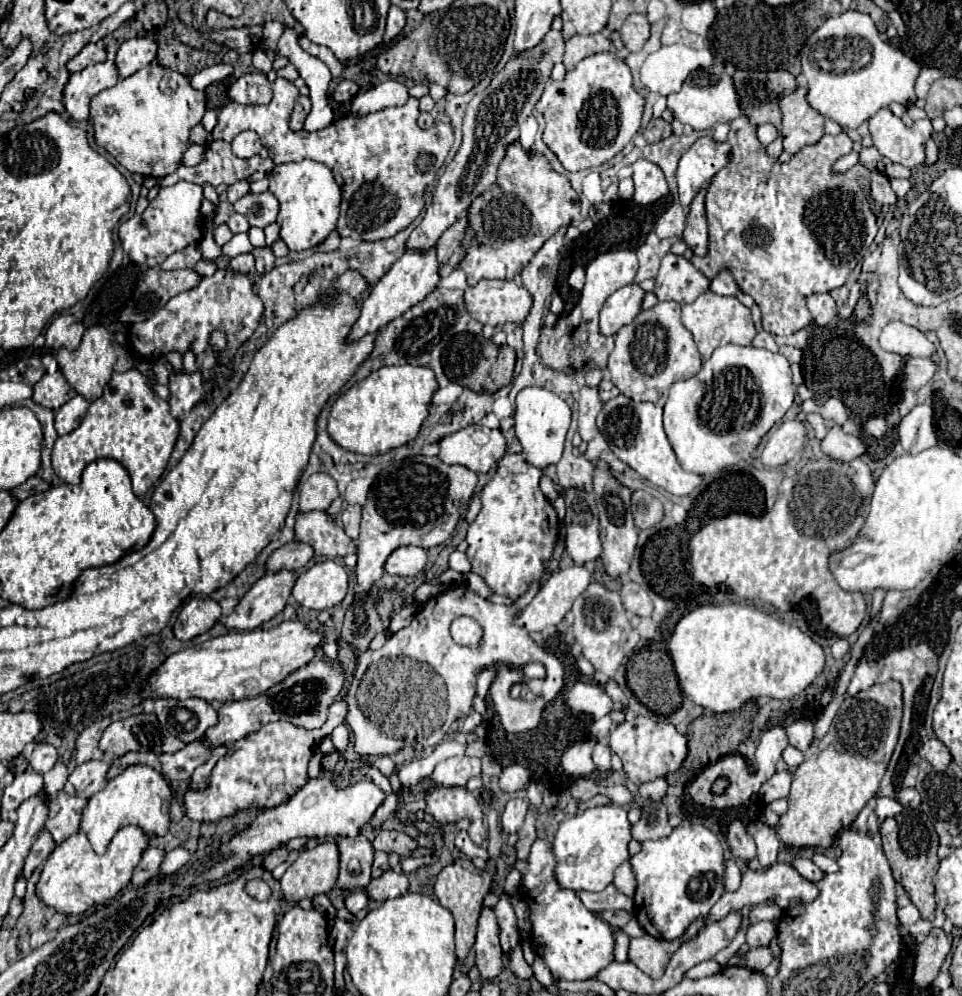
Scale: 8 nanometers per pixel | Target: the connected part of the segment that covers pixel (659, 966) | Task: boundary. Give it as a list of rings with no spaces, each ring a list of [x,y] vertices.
[[[701,916],[693,924],[689,924],[685,934],[679,936],[677,940],[673,940],[673,942],[657,940],[657,938],[647,936],[647,934],[641,936],[641,938],[631,938],[629,960],[639,970],[643,970],[647,976],[661,978],[667,964],[669,964],[669,956],[673,956],[673,952],[677,952],[677,948],[681,948],[685,942],[689,942],[703,926],[705,926],[705,916]]]

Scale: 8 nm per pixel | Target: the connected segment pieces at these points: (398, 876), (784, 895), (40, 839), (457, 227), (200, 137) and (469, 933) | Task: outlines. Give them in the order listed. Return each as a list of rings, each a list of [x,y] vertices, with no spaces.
[[[387,870],[383,872],[381,878],[371,880],[367,886],[367,894],[371,900],[383,902],[389,898],[399,898],[409,890],[409,880],[403,872],[395,872],[395,870]]]
[[[777,862],[777,864],[769,867],[762,872],[751,872],[747,870],[743,874],[743,882],[739,886],[737,892],[725,892],[719,902],[711,908],[711,912],[707,914],[707,924],[715,922],[715,920],[721,920],[725,918],[729,912],[735,912],[735,910],[741,910],[743,906],[755,906],[755,904],[761,904],[765,900],[773,900],[777,902],[783,910],[793,906],[793,904],[805,904],[805,902],[811,902],[813,898],[817,896],[817,886],[807,882],[803,876],[799,876],[797,870],[793,870],[789,864],[785,862]]]
[[[41,832],[39,836],[37,836],[37,840],[35,840],[35,844],[31,846],[31,850],[29,850],[29,856],[25,858],[25,862],[23,862],[23,870],[21,870],[21,878],[25,878],[25,880],[29,880],[31,878],[31,874],[33,874],[33,870],[51,854],[51,850],[53,850],[53,838],[49,836],[49,832]]]
[[[465,214],[463,218],[459,218],[453,226],[449,226],[443,234],[441,234],[441,238],[439,238],[439,242],[437,242],[437,248],[439,248],[439,252],[441,254],[437,254],[439,256],[439,260],[441,260],[441,266],[445,266],[445,264],[453,264],[453,266],[457,266],[461,260],[463,260],[463,256],[465,256],[465,246],[463,246],[463,242],[465,242],[465,228],[469,226],[469,216]]]
[[[197,124],[197,126],[191,130],[189,140],[191,140],[193,144],[201,144],[201,146],[205,146],[205,144],[211,142],[211,132],[207,132],[207,130],[203,128],[203,124]]]
[[[459,858],[455,864],[443,868],[435,882],[435,896],[455,918],[455,942],[457,942],[457,958],[465,962],[469,950],[475,946],[477,920],[483,906],[483,898],[491,890],[491,876],[485,870],[477,870],[469,858]]]

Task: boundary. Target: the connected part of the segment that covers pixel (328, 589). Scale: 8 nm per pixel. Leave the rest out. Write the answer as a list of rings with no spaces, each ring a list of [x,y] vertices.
[[[333,560],[317,562],[297,578],[293,598],[311,610],[329,610],[347,594],[349,576],[345,568]]]

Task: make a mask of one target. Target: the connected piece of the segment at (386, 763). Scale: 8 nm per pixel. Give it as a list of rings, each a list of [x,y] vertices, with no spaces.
[[[381,756],[381,758],[375,758],[373,760],[373,766],[383,772],[385,776],[391,776],[395,772],[395,762],[389,758],[389,756]]]

